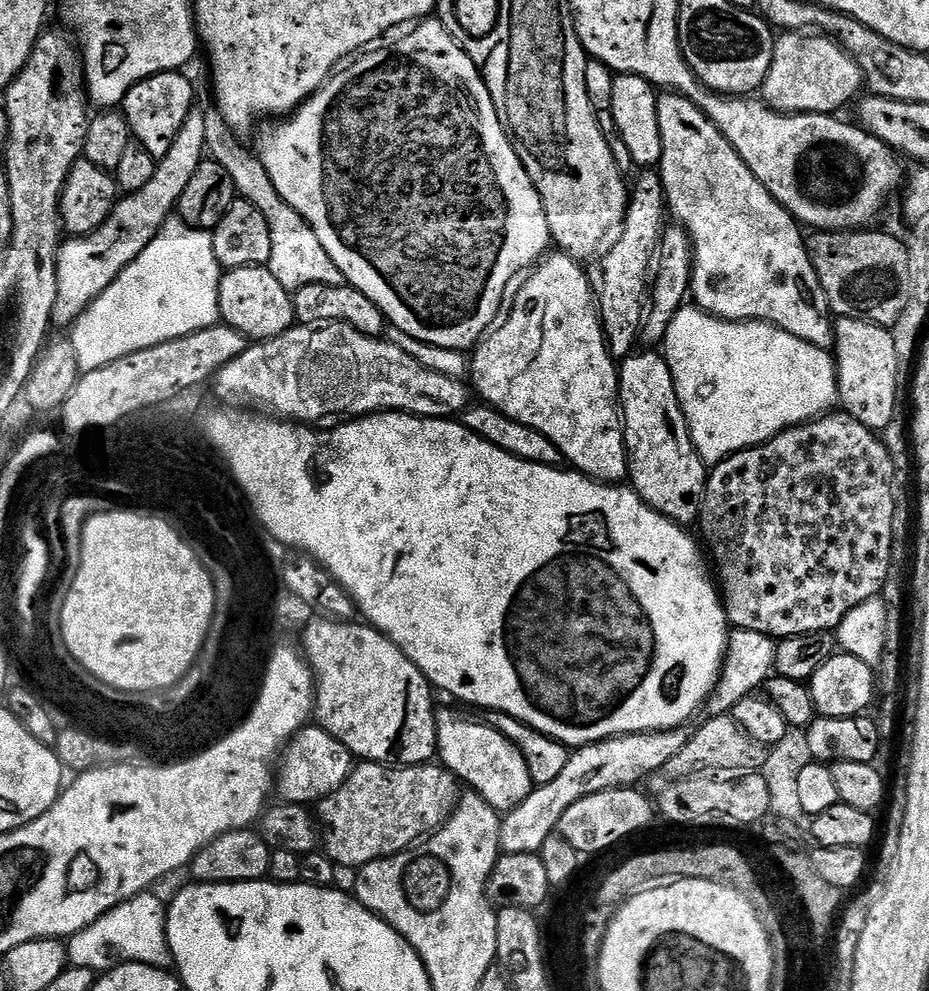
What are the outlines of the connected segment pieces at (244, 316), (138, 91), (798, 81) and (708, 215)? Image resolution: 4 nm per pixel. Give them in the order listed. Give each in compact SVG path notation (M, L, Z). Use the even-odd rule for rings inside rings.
M267 266L230 268L220 278L218 302L221 321L252 342L278 338L297 323L292 298L293 293L282 287Z
M180 70L159 72L138 81L124 96L122 111L132 131L133 141L146 146L146 150L150 150L157 162L166 154L170 154L170 146L174 146L178 130L182 130L186 118L194 110L192 84L184 75L185 73Z
M784 32L774 46L774 58L764 79L762 99L775 112L836 114L843 104L852 99L855 101L864 87L864 72L859 62L832 37Z
M668 90L657 99L656 109L658 110L658 130L662 138L662 158L658 165L658 175L661 182L664 183L667 207L670 209L671 215L672 212L676 215L675 223L688 233L688 238L692 242L690 296L695 307L702 309L703 312L709 312L719 320L734 320L737 322L758 320L766 324L773 324L775 328L781 328L790 334L794 334L794 338L802 338L802 342L810 342L814 346L825 350L831 349L838 340L832 310L828 306L826 290L822 290L822 282L808 257L806 236L805 233L800 233L802 231L801 225L768 193L766 186L762 186L762 182L758 182L756 175L748 169L746 162L742 162L742 158L734 150L734 146L730 146L727 138L714 126L712 119L694 101L679 96L677 92Z

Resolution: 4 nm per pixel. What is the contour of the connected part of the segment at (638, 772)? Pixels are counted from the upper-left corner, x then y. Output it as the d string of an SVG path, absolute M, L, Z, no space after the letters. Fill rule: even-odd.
M684 730L671 732L639 732L629 736L612 736L608 740L599 740L571 753L562 769L562 774L554 782L546 782L533 787L532 792L517 808L507 813L500 821L500 847L504 852L526 854L539 853L540 847L547 842L560 827L562 814L582 798L598 794L611 788L626 788L639 785L643 776L651 772L667 769L670 758L686 746L689 733Z

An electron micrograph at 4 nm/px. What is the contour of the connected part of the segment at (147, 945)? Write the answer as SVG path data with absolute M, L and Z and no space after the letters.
M152 890L140 892L114 910L98 917L89 928L84 928L78 935L71 937L66 944L69 965L73 968L86 966L98 974L111 972L117 964L148 964L151 968L171 969L173 962L172 951L168 945L168 909L165 901L160 901L154 893Z

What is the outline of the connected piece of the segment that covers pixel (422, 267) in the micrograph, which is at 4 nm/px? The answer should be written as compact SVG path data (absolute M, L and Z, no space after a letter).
M425 18L412 30L409 36L402 37L397 44L392 44L389 48L377 47L375 50L365 51L359 58L353 59L347 66L329 76L328 81L287 119L273 123L276 124L273 128L268 128L261 134L258 157L264 164L274 189L313 228L318 241L326 248L347 283L366 294L370 302L377 304L391 327L427 344L464 352L475 349L489 329L497 323L501 315L500 303L504 300L504 287L523 268L531 269L549 251L552 235L546 222L542 198L530 182L514 150L512 139L504 131L490 98L490 90L484 84L481 69L464 53L462 46L446 31L438 18Z

